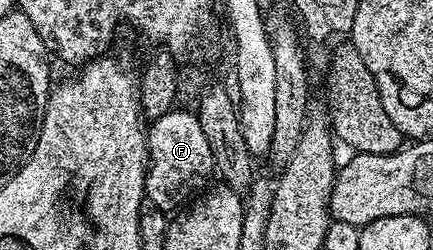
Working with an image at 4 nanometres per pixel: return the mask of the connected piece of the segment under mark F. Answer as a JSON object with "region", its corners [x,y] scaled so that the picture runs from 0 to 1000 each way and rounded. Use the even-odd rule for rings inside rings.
{"region":[[[416,428],[346,488],[339,636],[335,788],[356,832],[379,844],[404,844],[430,824],[443,792],[467,776],[490,736],[487,708],[492,724],[499,704],[492,604],[483,592],[483,556],[473,556],[473,524],[464,524],[457,464],[448,448],[430,452]]]}

